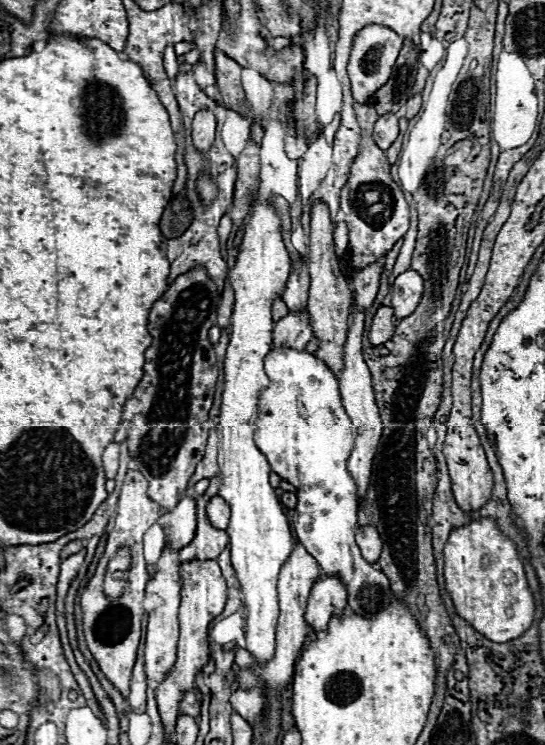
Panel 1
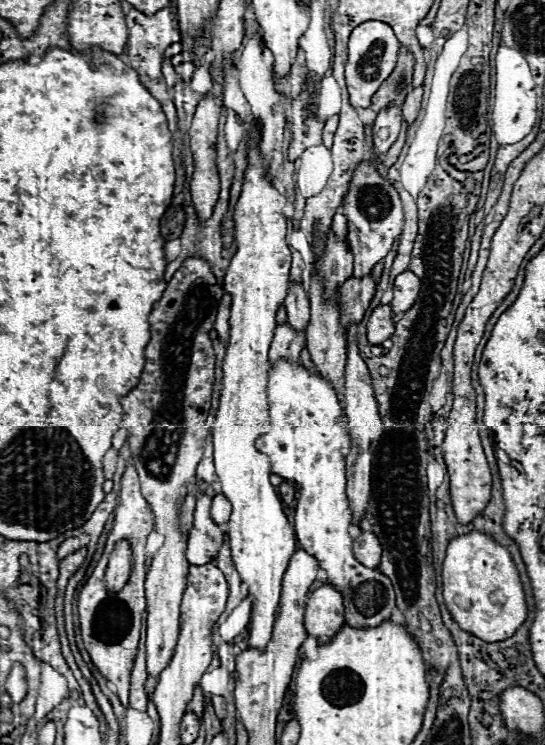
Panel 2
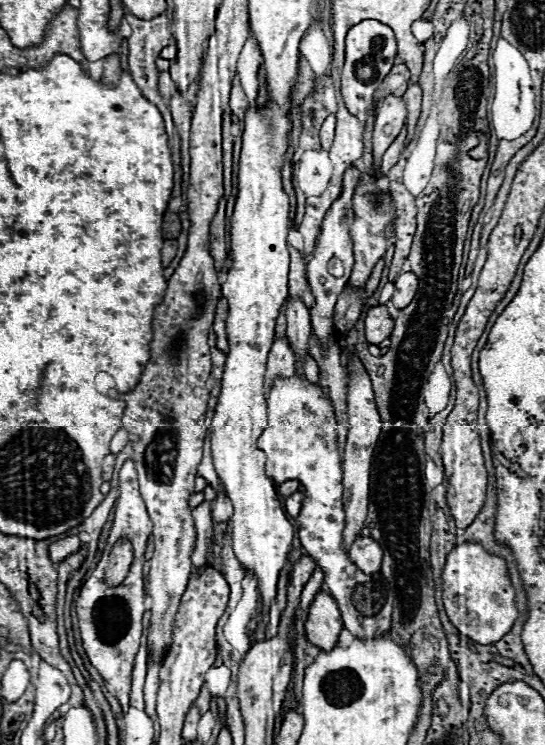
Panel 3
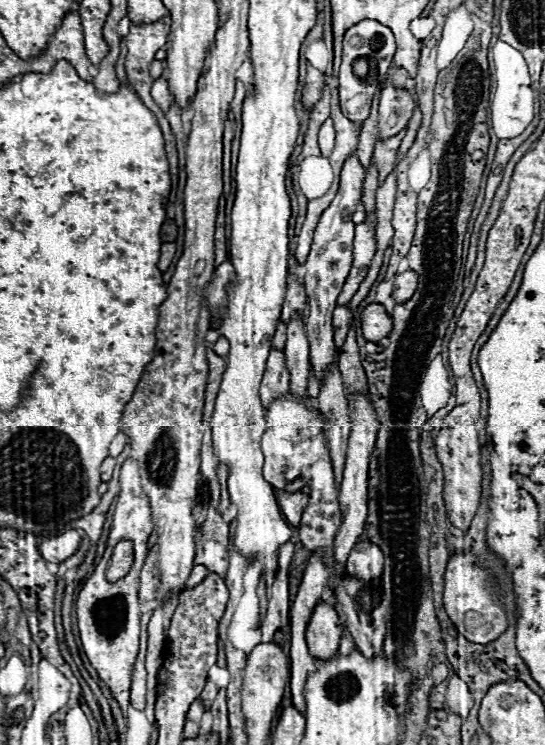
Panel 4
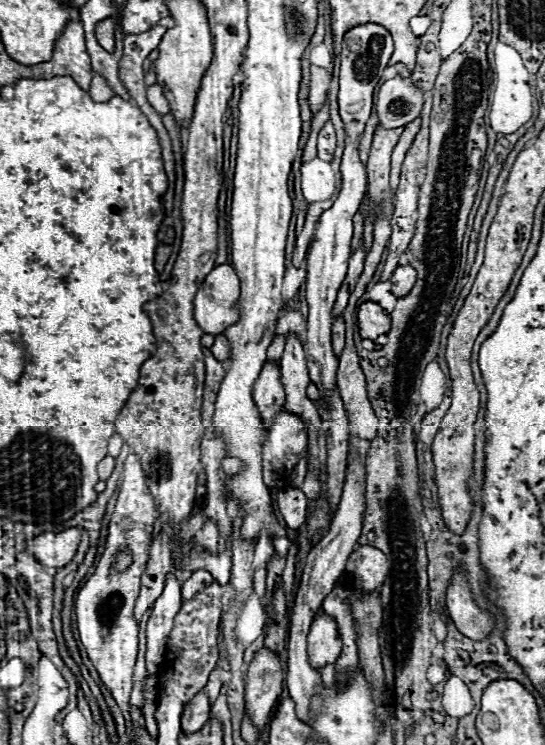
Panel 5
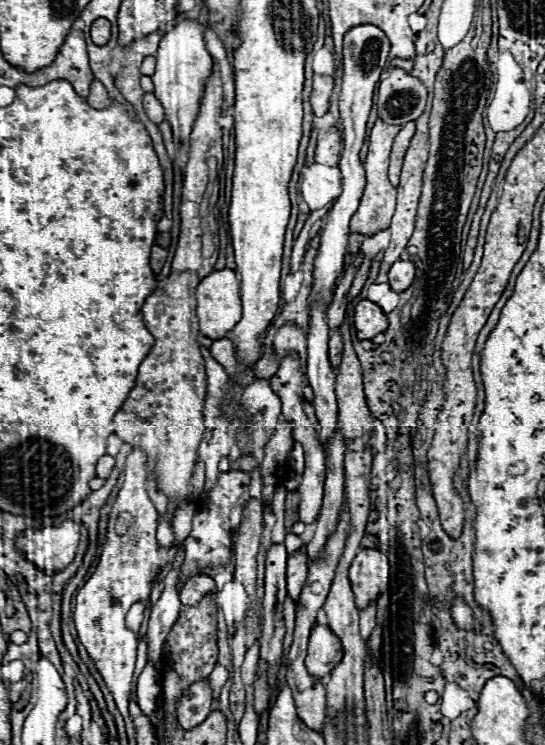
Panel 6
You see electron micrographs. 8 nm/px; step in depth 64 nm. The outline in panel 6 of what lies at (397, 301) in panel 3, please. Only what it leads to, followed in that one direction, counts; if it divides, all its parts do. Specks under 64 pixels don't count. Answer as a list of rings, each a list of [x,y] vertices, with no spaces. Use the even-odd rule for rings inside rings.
[[[396,260],[388,270],[388,282],[392,290],[406,290],[414,280],[414,264],[410,260]]]

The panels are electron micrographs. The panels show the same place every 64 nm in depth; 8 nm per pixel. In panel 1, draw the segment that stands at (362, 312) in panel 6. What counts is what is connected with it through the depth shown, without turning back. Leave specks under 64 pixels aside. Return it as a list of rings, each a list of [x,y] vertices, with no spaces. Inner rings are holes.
[[[382,306],[378,308],[378,312],[374,314],[372,318],[372,324],[370,324],[370,332],[368,332],[368,340],[378,346],[378,344],[384,344],[386,340],[392,338],[394,334],[394,310],[390,306]]]

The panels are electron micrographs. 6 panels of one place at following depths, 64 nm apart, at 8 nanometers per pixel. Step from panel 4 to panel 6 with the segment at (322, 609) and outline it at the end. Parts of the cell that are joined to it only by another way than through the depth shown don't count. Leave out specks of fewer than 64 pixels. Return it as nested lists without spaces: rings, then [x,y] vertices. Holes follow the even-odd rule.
[[[316,624],[310,634],[308,656],[306,656],[308,674],[322,680],[338,666],[340,658],[342,658],[340,640],[332,634],[332,630],[328,626]]]

